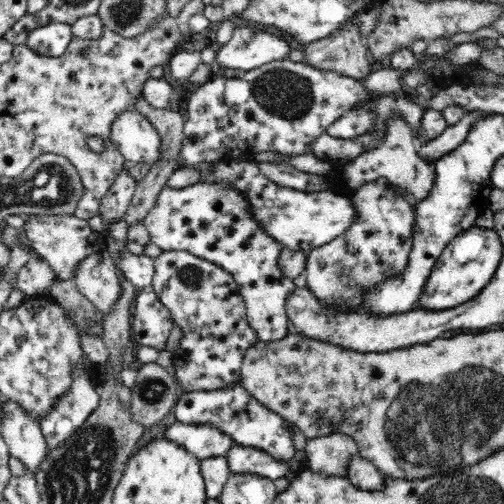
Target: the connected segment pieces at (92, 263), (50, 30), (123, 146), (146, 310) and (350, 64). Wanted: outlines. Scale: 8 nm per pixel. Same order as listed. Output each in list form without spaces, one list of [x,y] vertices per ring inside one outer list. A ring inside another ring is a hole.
[[[108,250],[88,256],[78,266],[72,280],[77,289],[92,302],[104,318],[120,298],[121,278],[110,261]]]
[[[52,23],[44,28],[34,30],[28,36],[26,45],[40,55],[58,57],[68,50],[69,42],[72,41],[72,28],[63,23]]]
[[[136,110],[120,112],[112,122],[110,141],[130,165],[134,162],[154,164],[160,154],[156,130],[143,114]]]
[[[153,290],[138,291],[131,328],[132,339],[138,346],[153,346],[164,351],[168,334],[174,325],[169,310]]]
[[[348,22],[330,37],[305,46],[304,63],[319,70],[349,76],[364,82],[371,74],[366,40],[357,30],[348,30]]]

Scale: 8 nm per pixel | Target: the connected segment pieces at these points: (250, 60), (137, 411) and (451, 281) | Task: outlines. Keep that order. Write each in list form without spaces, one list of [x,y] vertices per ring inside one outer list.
[[[239,20],[232,39],[217,52],[215,69],[250,71],[270,62],[286,62],[290,60],[291,51],[290,43],[280,36],[262,30],[255,31],[248,23]]]
[[[157,362],[142,365],[140,370],[137,370],[134,384],[128,389],[130,389],[130,402],[128,402],[130,417],[132,417],[132,421],[136,421],[144,428],[154,426],[170,413],[183,393],[178,388],[178,383],[176,383],[176,379],[171,374],[171,370],[160,366]]]
[[[474,226],[453,238],[438,257],[432,274],[428,277],[419,304],[426,310],[456,308],[478,296],[492,280],[503,257],[503,246],[494,228]]]

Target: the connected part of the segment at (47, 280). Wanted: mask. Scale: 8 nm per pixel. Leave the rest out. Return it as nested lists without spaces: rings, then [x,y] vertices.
[[[32,257],[18,274],[15,289],[33,296],[40,290],[48,291],[48,288],[56,281],[54,270],[44,259]]]

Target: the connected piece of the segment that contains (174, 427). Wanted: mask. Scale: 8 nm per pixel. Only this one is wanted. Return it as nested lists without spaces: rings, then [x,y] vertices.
[[[176,421],[168,427],[165,437],[186,448],[200,461],[227,456],[228,451],[236,445],[235,440],[223,430],[202,422],[184,424]]]

